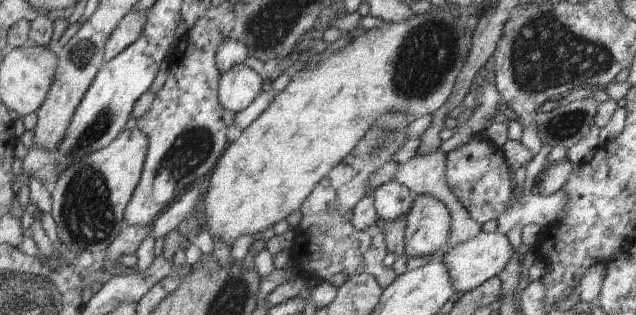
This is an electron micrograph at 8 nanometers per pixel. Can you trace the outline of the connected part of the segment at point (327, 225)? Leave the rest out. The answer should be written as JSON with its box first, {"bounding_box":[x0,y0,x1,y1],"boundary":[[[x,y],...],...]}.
{"bounding_box":[290,113,416,288],"boundary":[[[400,113],[376,119],[374,127],[370,127],[366,131],[366,135],[364,135],[363,139],[360,139],[358,145],[338,165],[334,165],[328,171],[328,175],[324,175],[324,179],[320,179],[320,182],[316,183],[316,187],[310,191],[310,195],[304,199],[304,203],[300,207],[302,221],[300,221],[300,224],[296,228],[296,241],[290,249],[293,256],[290,266],[294,267],[298,276],[303,280],[314,283],[319,279],[331,281],[339,274],[348,278],[352,275],[366,273],[367,275],[372,275],[382,288],[386,288],[388,285],[394,283],[394,279],[398,275],[383,263],[388,253],[384,235],[382,237],[360,237],[358,231],[355,231],[352,227],[350,217],[352,217],[354,207],[367,195],[367,192],[371,192],[368,181],[370,181],[372,173],[378,171],[380,167],[384,167],[386,163],[393,162],[392,157],[394,157],[394,153],[398,153],[400,147],[409,138],[414,138],[414,136],[408,137],[406,131],[408,131],[408,125],[416,119],[412,115],[400,115]]]}

